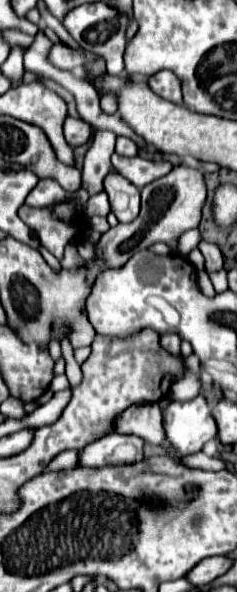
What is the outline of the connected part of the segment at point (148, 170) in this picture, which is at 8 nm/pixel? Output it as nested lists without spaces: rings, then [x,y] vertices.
[[[116,153],[112,155],[112,167],[128,181],[132,181],[136,187],[144,187],[154,179],[160,179],[168,171],[172,171],[172,163],[164,159],[150,161],[142,157],[120,157]]]

